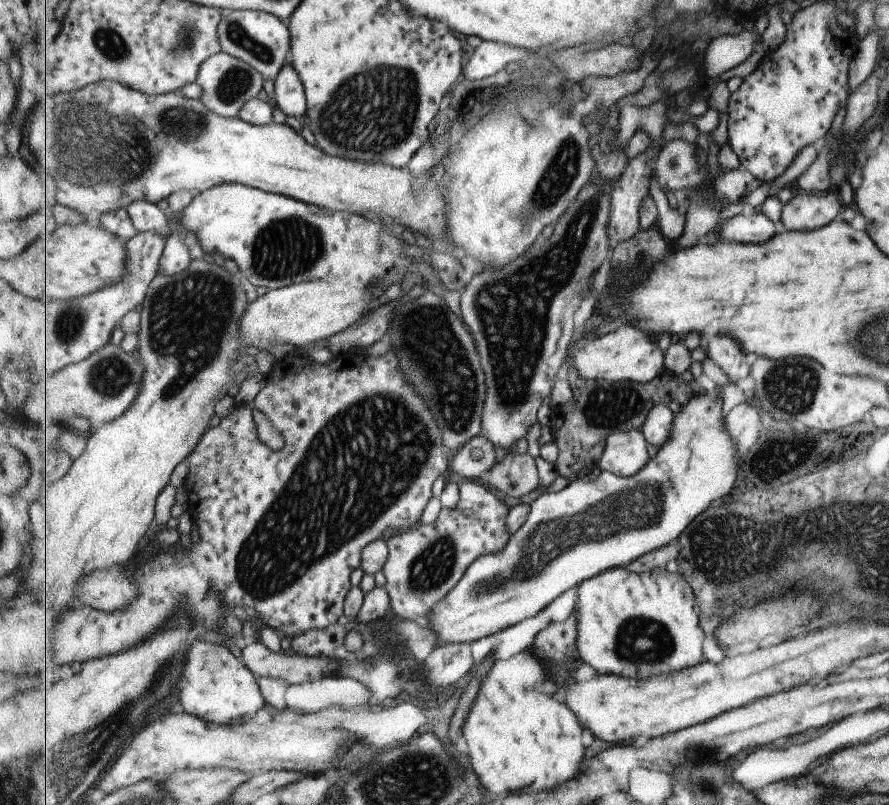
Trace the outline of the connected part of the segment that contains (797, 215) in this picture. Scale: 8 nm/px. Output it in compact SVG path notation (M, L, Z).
M797 191L789 202L782 207L781 223L786 230L812 231L829 224L841 212L838 193L812 195Z

